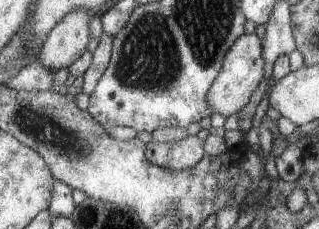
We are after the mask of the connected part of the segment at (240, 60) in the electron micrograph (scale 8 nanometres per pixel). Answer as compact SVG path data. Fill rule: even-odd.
M243 34L238 42L227 52L223 60L222 73L215 80L214 86L211 86L210 94L207 96L207 102L210 103L214 112L223 115L225 118L240 112L241 108L249 104L249 98L255 94L259 88L259 83L265 78L265 58L263 58L263 46L261 38L255 34Z

